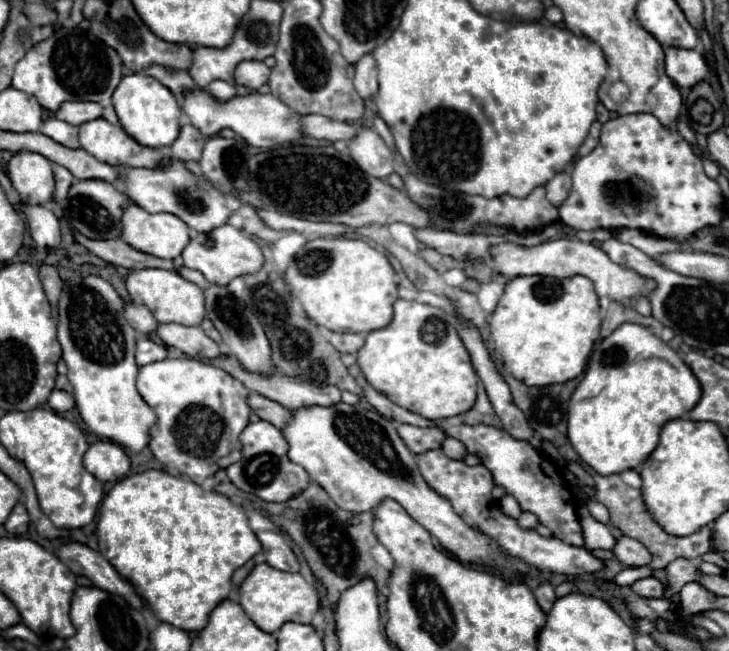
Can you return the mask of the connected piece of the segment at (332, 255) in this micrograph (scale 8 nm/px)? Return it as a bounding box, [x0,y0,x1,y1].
[284,238,398,332]

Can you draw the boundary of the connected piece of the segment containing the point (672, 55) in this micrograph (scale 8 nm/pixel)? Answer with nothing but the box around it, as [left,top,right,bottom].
[664,46,710,88]

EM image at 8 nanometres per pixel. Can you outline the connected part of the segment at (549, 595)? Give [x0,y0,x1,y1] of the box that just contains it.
[534,582,556,612]

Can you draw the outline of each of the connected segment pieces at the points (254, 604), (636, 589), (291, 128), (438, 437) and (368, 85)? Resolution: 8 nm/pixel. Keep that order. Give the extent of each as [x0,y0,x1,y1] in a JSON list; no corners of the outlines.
[[240,562,320,632],[630,576,664,598],[182,88,302,148],[398,424,448,454],[354,54,378,98]]

